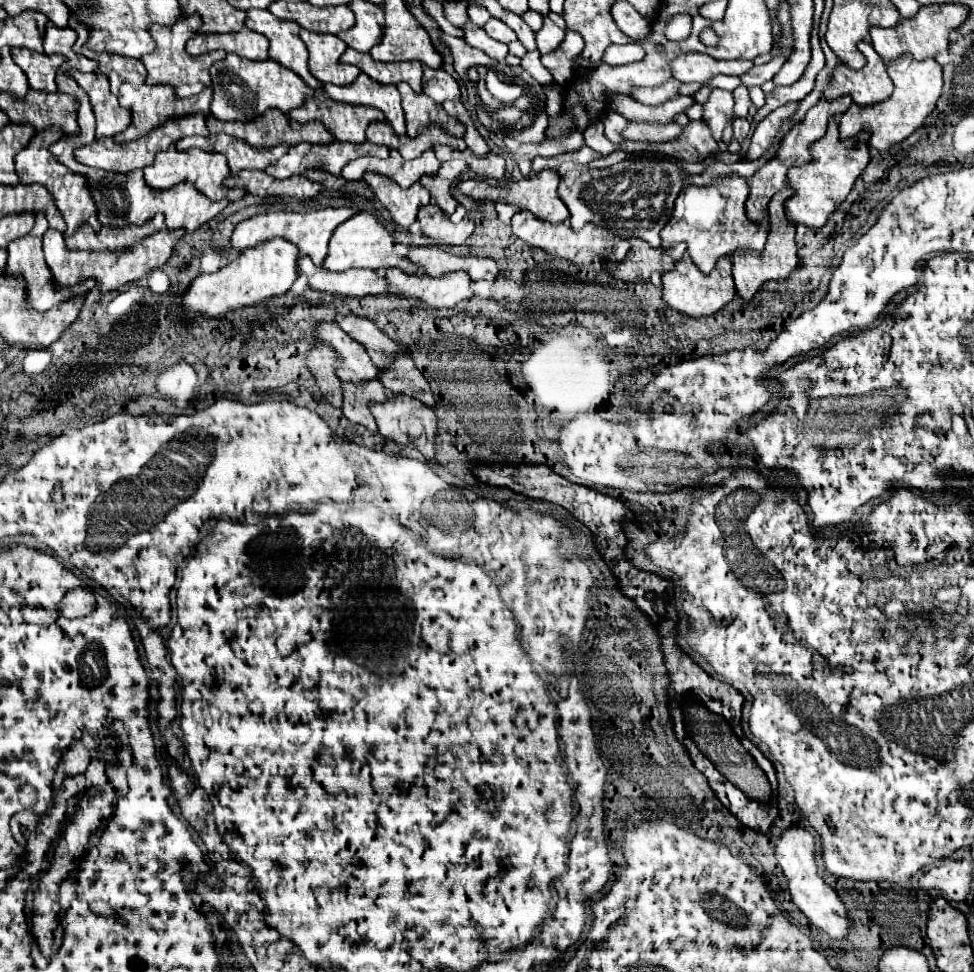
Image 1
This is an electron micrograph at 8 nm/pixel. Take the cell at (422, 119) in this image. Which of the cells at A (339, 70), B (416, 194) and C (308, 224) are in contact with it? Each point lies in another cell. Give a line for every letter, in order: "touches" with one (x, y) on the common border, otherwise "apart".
A: apart
B: apart
C: apart

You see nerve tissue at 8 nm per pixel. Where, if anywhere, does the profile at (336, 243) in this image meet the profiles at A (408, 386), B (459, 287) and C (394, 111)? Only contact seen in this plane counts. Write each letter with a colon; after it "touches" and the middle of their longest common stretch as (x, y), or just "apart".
A: apart
B: touches (402, 270)
C: apart

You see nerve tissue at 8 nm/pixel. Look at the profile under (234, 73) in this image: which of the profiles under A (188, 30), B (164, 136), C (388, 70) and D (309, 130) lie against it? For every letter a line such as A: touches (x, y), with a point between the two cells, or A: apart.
A: touches (211, 66)
B: apart
C: apart
D: touches (249, 120)

